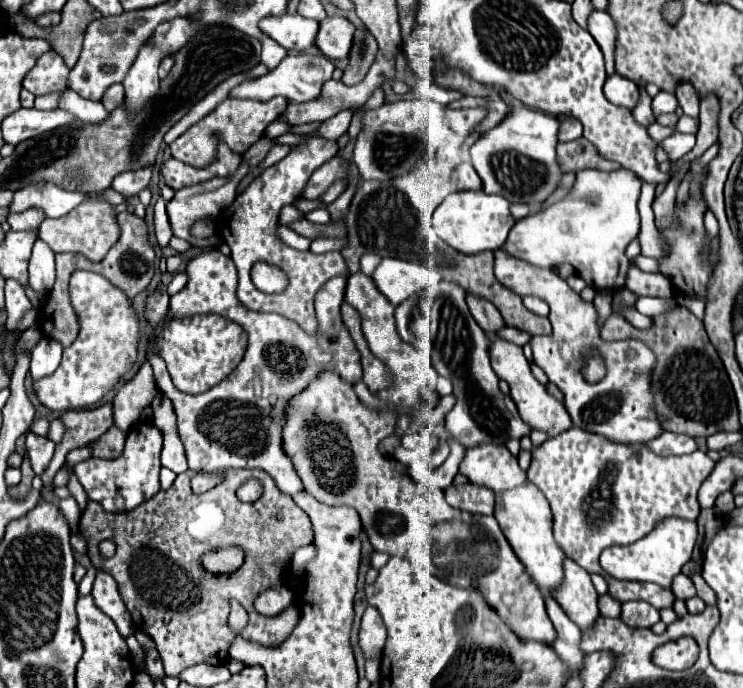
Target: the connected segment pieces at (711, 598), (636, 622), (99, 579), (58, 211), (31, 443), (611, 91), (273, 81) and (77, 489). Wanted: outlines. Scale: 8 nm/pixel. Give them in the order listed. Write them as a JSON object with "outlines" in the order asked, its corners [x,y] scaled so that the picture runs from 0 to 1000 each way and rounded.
{"outlines":[[[[930,836],[930,842],[933,842],[935,853],[938,853],[938,865],[941,865],[952,879],[965,879],[965,865],[962,865],[962,859],[946,844],[946,839],[943,839],[943,836]]],[[[844,874],[838,876],[836,900],[852,911],[876,911],[887,903],[887,888],[868,874]]],[[[131,830],[131,839],[128,839],[128,847],[125,847],[125,859],[122,859],[122,868],[128,874],[128,879],[141,891],[147,894],[160,920],[166,926],[174,926],[179,923],[179,906],[176,906],[176,894],[174,888],[168,885],[168,876],[163,874],[163,865],[157,859],[157,847],[155,842],[141,833],[141,830]]],[[[50,269],[50,275],[28,275],[28,281],[20,281],[15,304],[26,307],[50,298],[61,304],[63,315],[82,315],[114,289],[114,281],[77,275],[77,269]]],[[[36,629],[36,656],[42,664],[42,679],[47,690],[58,690],[58,685],[66,679],[71,658],[74,658],[74,644],[63,635],[52,635],[47,629]]],[[[830,103],[825,109],[817,109],[812,132],[814,132],[814,141],[822,150],[844,156],[844,158],[852,158],[857,153],[857,147],[860,147],[857,124],[852,118],[847,118],[844,112],[833,109]]],[[[386,80],[367,103],[362,103],[359,109],[351,109],[351,112],[343,112],[343,115],[335,115],[335,118],[327,118],[322,121],[319,126],[314,126],[308,132],[308,141],[322,141],[322,144],[365,144],[367,135],[376,135],[381,141],[386,141],[389,147],[419,147],[424,141],[429,141],[429,132],[432,132],[432,124],[445,115],[445,106],[448,106],[448,92],[435,83],[435,80]]],[[[96,688],[96,696],[93,696],[93,714],[96,714],[96,719],[104,725],[104,731],[106,731],[106,737],[112,740],[114,737],[114,728],[117,728],[117,717],[112,714],[112,708],[109,708],[109,702],[104,699],[104,693]]]]}

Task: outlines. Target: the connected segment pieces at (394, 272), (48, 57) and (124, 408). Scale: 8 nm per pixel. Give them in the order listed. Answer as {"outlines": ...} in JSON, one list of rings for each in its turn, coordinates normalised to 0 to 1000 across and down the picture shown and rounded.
{"outlines":[[[[518,374],[499,403],[507,420],[529,443],[537,443],[540,438],[550,435],[556,426],[564,426],[572,417],[577,417],[583,403],[594,406],[594,397],[588,394],[588,385],[572,385],[572,382]]],[[[63,74],[31,115],[31,126],[44,138],[61,138],[90,129],[93,97],[79,77]]],[[[192,528],[187,542],[171,554],[152,581],[153,618],[166,628],[174,628],[179,618],[187,615],[187,603],[192,592],[198,592],[211,571],[211,557],[206,548],[206,536],[201,528]]]]}

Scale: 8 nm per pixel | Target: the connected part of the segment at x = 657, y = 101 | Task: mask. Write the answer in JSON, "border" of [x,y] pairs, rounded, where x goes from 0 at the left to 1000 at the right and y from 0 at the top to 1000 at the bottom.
{"border":[[[887,132],[882,141],[879,141],[879,150],[876,150],[876,158],[879,164],[906,164],[911,158],[911,141],[900,132]]]}

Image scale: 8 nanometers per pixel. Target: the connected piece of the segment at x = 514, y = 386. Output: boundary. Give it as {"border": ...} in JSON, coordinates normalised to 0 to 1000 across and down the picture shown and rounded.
{"border":[[[655,484],[658,490],[658,516],[661,516],[661,533],[664,539],[672,545],[672,551],[680,551],[688,563],[688,580],[693,583],[696,594],[701,597],[701,606],[707,606],[707,612],[712,612],[712,618],[717,618],[717,624],[731,624],[736,626],[739,635],[752,632],[755,626],[763,626],[769,621],[769,606],[760,594],[760,589],[755,583],[750,583],[747,577],[742,577],[734,565],[734,560],[728,560],[712,533],[712,525],[704,516],[704,507],[688,496],[674,493],[669,484]]]}

